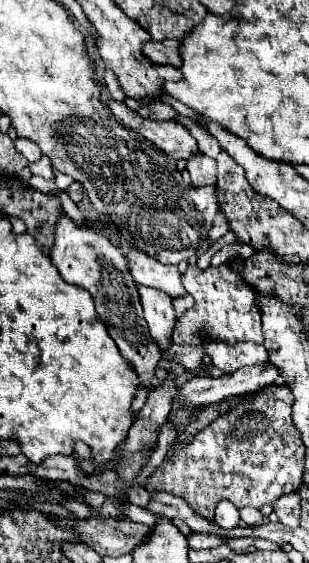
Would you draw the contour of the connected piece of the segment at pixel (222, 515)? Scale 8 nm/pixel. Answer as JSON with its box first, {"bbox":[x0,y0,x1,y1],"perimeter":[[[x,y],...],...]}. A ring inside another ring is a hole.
{"bbox":[216,501,240,529],"perimeter":[[[220,501],[216,507],[216,525],[222,529],[234,529],[240,523],[240,513],[230,501]]]}

